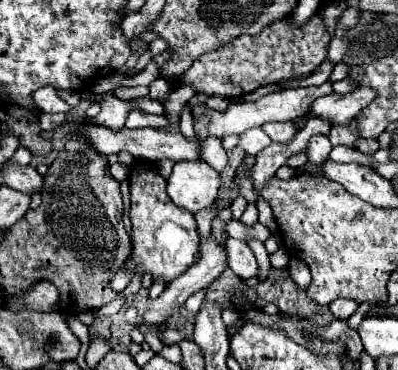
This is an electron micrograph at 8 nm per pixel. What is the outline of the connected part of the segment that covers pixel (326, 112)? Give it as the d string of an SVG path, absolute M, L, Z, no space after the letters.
M357 87L347 95L331 93L313 101L311 115L321 117L331 125L345 125L351 119L355 119L361 113L361 109L365 109L373 99L375 99L375 89L367 87Z

